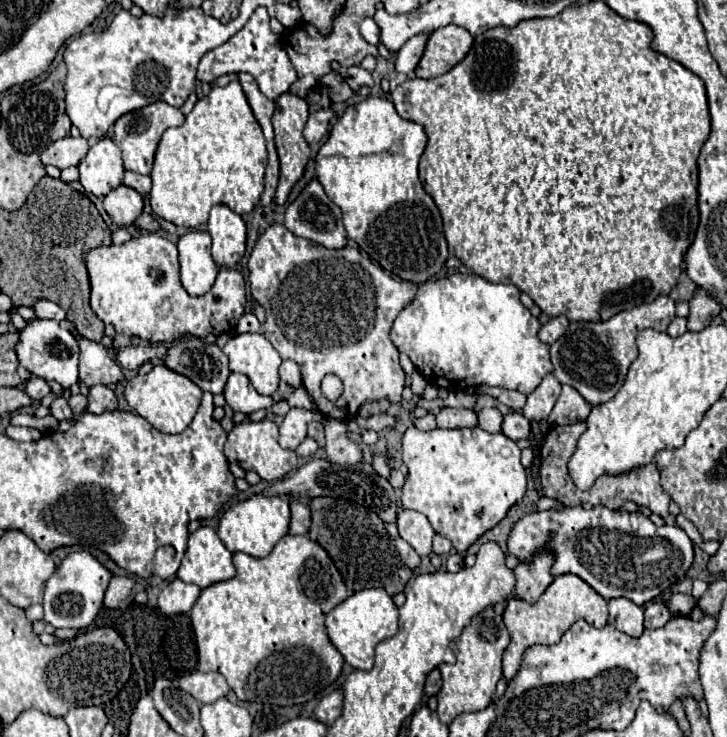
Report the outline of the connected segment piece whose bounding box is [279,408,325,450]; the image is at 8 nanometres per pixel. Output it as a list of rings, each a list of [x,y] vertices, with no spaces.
[[[291,408],[279,426],[279,444],[287,450],[295,450],[307,438],[307,424],[312,421],[324,423],[324,416],[318,412]]]

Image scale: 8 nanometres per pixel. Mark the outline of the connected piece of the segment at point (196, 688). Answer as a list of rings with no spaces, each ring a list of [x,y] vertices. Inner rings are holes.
[[[193,672],[183,676],[181,680],[181,690],[189,692],[195,700],[201,704],[213,704],[219,698],[225,698],[229,694],[229,686],[225,678],[217,672]]]

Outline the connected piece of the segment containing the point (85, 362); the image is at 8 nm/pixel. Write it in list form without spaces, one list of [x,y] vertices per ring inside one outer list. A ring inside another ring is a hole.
[[[67,320],[60,322],[61,327],[69,330],[77,338],[80,349],[79,380],[85,386],[97,386],[97,384],[115,384],[123,378],[121,368],[117,362],[109,356],[103,344],[91,342],[78,334],[75,325]]]

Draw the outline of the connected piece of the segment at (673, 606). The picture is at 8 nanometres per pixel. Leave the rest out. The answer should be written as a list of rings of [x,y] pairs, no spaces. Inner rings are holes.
[[[673,594],[669,598],[667,606],[669,606],[669,610],[671,610],[673,616],[679,616],[679,614],[687,616],[697,606],[697,598],[691,596],[691,594]]]

